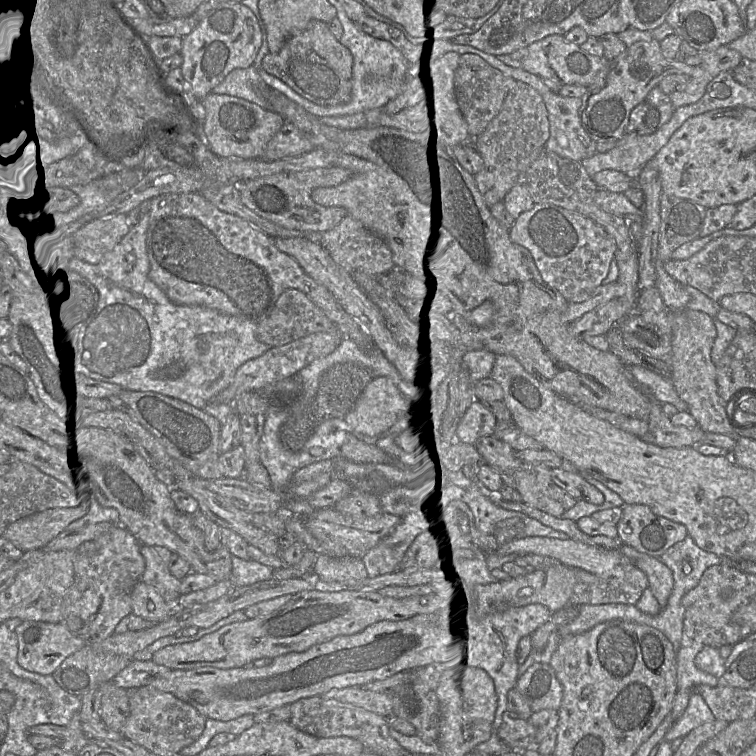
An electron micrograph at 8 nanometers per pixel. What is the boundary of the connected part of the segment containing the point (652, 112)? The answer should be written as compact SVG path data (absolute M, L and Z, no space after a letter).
M656 86L631 111L625 133L652 134L671 119L674 109L670 97Z

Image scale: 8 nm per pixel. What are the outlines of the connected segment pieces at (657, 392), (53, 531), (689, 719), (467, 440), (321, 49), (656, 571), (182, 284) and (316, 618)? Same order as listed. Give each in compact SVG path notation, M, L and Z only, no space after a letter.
M641 366L627 367L636 381L647 387L660 403L674 405L679 411L688 411L688 405L676 392L670 377L662 376Z
M86 499L70 507L36 512L10 524L3 536L23 552L43 549L73 521L88 511Z
M693 693L684 713L678 718L665 735L668 742L686 736L694 728L712 722L716 718L700 694Z
M474 401L458 423L453 442L474 445L484 436L491 436L496 430L497 420L481 402Z
M310 20L306 27L292 35L278 52L266 54L261 68L315 104L333 106L346 104L351 99L353 56L349 49L334 37L327 23L323 21Z
M622 545L620 552L627 560L642 570L648 578L648 589L664 608L672 593L674 579L672 571L659 559L643 554L634 548Z
M199 192L162 194L150 200L146 247L149 278L174 304L203 306L258 324L268 317L285 290L297 289L323 311L343 337L363 349L374 346L370 333L342 308L325 286L311 278L293 257L282 252L270 236L244 219L219 210Z
M306 590L292 595L289 602L269 614L228 624L195 641L161 648L151 660L171 670L204 666L239 668L259 658L274 659L291 652L306 651L334 637L359 633L379 621L401 621L419 614L442 612L445 606L446 600L435 590L428 595L402 598L384 596L375 590Z

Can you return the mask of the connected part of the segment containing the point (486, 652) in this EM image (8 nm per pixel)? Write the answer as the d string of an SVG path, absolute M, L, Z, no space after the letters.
M540 604L510 607L494 613L478 614L469 634L462 639L456 652L456 663L466 669L485 671L493 679L498 696L493 733L488 741L477 745L473 752L481 755L500 755L512 751L498 735L498 729L503 723L503 714L507 711L508 692L516 687L518 680L518 645L522 638L531 637L538 628L548 622L551 615L550 611Z

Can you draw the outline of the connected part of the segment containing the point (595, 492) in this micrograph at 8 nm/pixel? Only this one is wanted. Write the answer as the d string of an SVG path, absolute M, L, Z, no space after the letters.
M555 468L551 469L551 475L553 481L575 500L584 500L596 505L605 500L603 494L580 473Z

